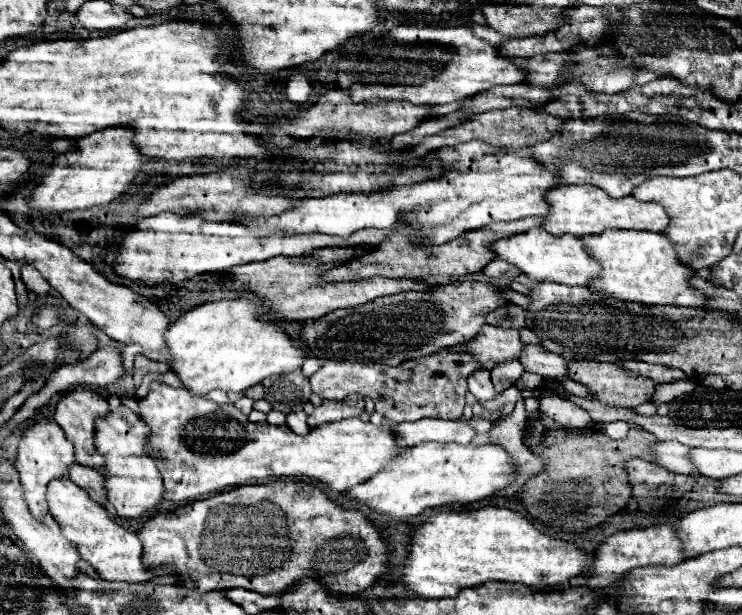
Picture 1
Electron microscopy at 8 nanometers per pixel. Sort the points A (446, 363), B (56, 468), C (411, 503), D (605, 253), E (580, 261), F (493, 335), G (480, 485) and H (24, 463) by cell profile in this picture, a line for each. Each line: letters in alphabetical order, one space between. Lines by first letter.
A
B H
C G
D
E
F

